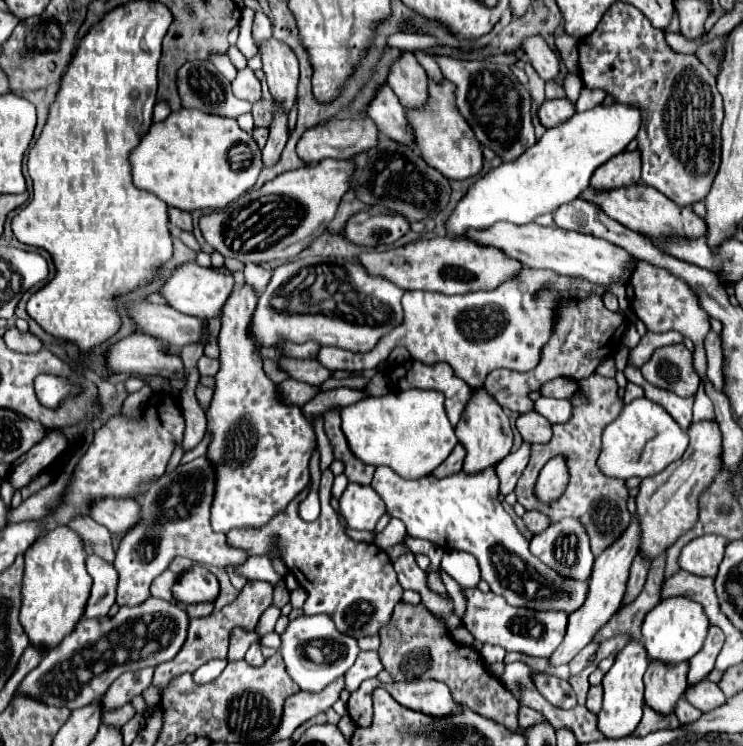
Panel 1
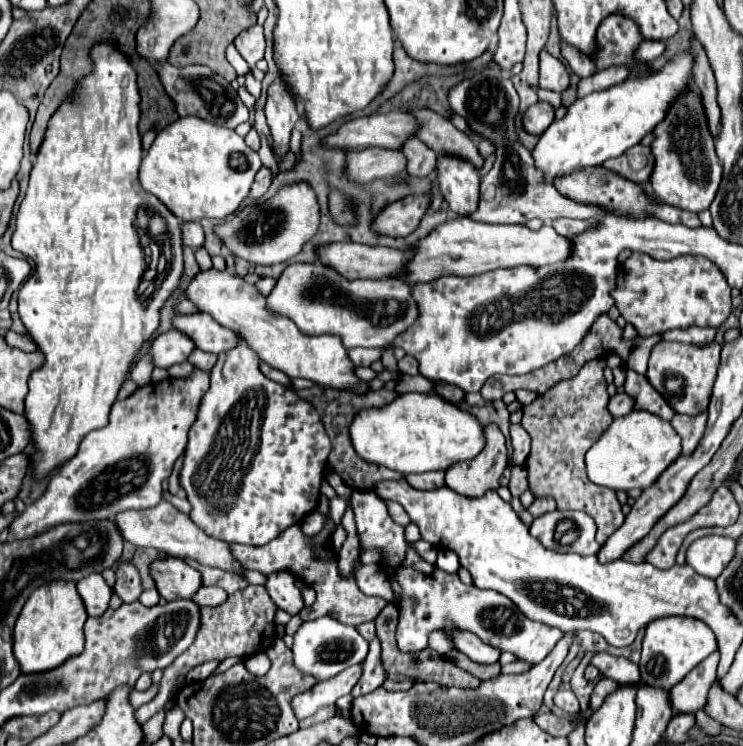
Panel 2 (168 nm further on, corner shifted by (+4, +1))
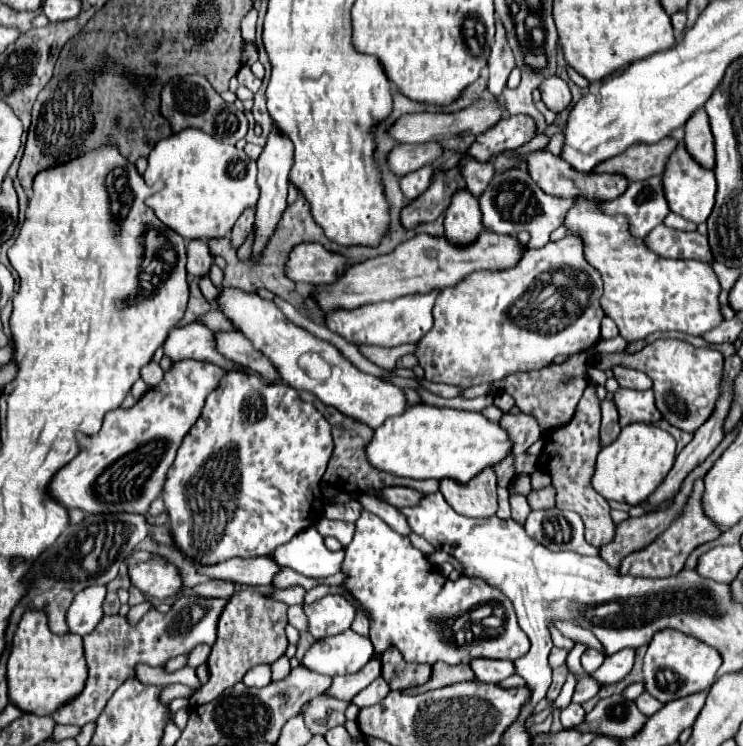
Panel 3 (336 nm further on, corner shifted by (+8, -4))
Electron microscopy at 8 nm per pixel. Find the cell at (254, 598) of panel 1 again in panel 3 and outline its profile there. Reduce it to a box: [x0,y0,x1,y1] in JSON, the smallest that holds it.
[189,589,288,706]

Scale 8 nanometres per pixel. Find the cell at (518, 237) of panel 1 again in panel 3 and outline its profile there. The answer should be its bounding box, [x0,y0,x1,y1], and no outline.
[312,231,526,311]

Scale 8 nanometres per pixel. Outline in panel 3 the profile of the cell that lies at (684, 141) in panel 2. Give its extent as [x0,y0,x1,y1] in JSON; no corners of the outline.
[662,143,716,223]

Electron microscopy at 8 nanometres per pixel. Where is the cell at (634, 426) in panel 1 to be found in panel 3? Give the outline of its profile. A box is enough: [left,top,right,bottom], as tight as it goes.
[592,423,676,505]

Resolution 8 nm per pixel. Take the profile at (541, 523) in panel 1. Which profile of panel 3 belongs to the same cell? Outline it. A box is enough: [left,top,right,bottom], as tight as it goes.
[528,485,556,511]

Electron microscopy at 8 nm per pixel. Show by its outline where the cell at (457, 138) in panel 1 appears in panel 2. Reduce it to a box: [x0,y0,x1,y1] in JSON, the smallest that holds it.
[438,156,478,216]

